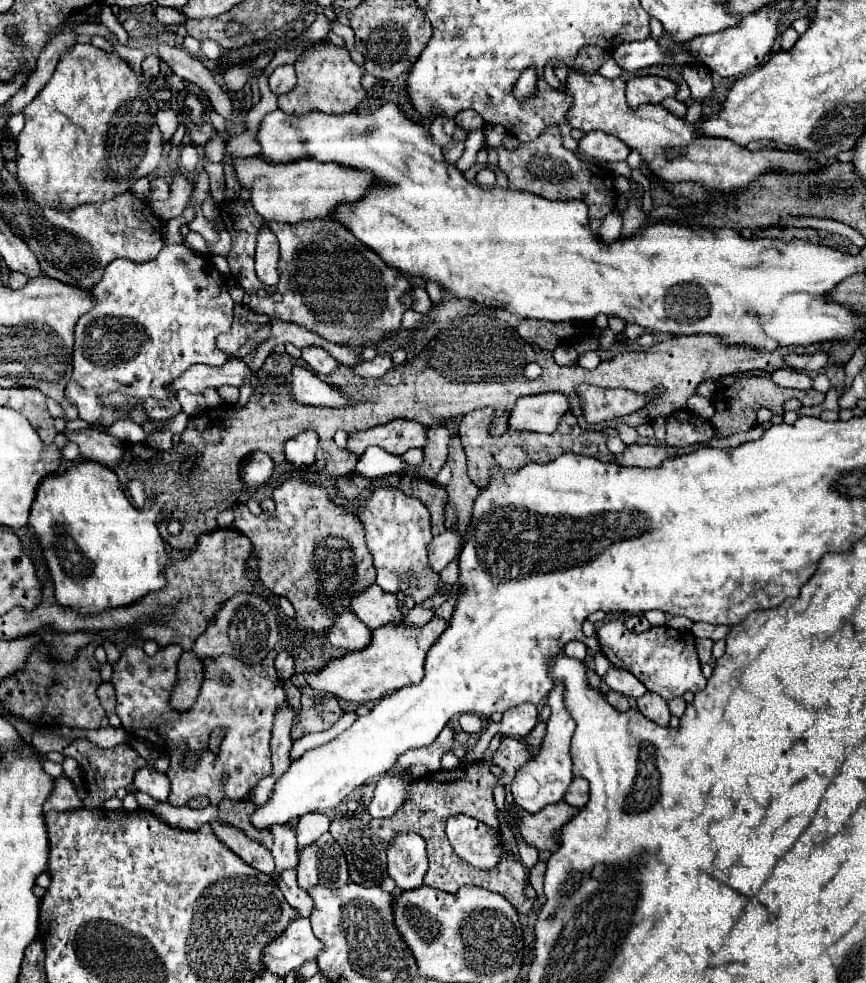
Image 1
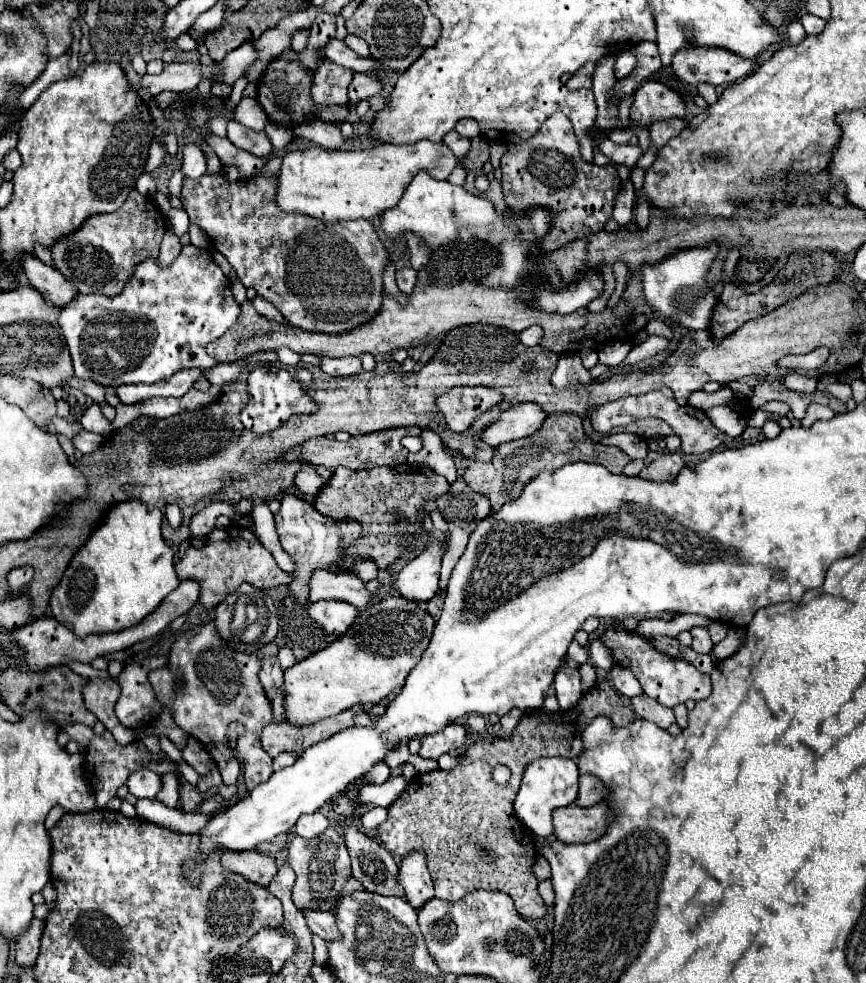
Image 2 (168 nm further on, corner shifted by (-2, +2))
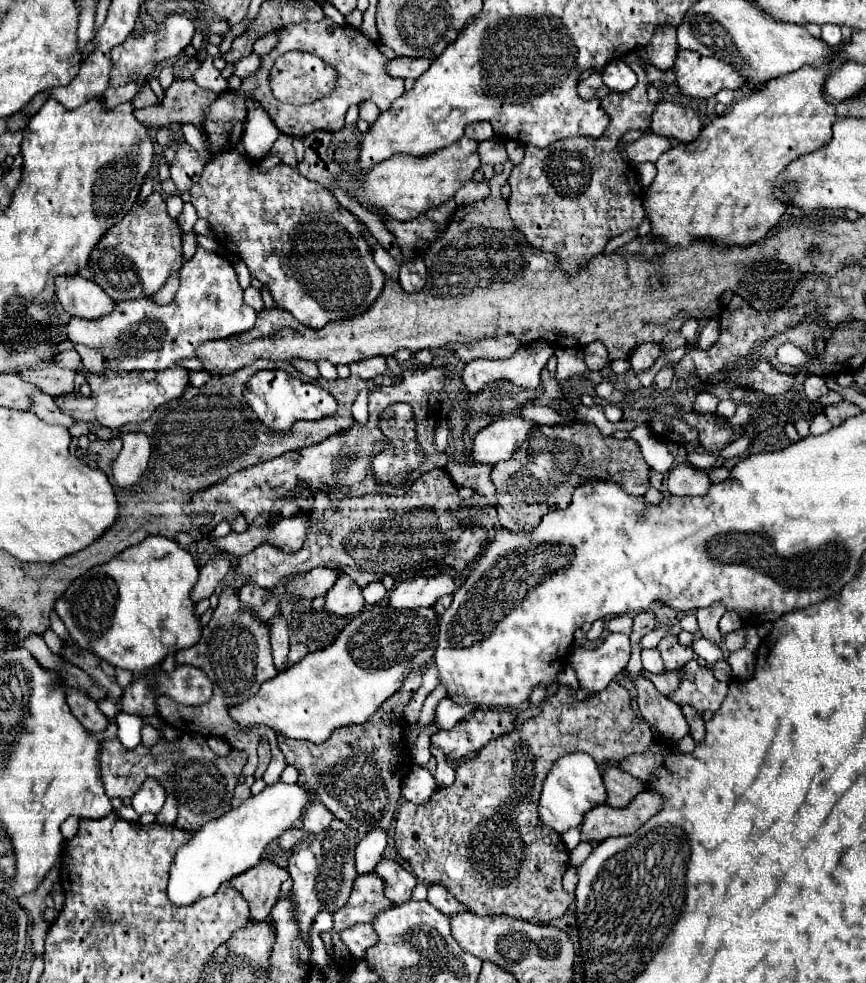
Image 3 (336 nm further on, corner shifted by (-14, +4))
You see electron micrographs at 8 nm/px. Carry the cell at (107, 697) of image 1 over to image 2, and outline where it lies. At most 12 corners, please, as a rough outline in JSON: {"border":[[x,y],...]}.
{"border":[[88,679],[82,687],[86,709],[120,745],[132,731],[114,715],[120,697],[116,679]]}

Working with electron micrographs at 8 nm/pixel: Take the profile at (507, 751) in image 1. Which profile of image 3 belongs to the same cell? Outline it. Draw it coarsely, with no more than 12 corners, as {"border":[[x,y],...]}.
{"border":[[618,681],[400,803],[396,849],[476,915],[562,917],[570,857],[536,811],[558,757],[642,753]]}

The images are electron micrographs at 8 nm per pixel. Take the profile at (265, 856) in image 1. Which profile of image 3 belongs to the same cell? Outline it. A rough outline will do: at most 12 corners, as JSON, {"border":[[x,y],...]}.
{"border":[[262,859],[232,885],[254,923],[268,919],[286,867]]}

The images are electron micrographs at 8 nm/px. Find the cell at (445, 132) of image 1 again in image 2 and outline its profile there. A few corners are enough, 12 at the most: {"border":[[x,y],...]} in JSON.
{"border":[[456,135],[444,137],[444,143],[458,159],[468,157],[470,139]]}

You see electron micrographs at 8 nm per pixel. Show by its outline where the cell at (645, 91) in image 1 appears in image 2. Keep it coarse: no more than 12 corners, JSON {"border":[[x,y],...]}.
{"border":[[644,81],[630,107],[638,125],[684,119],[684,101],[660,81]]}

